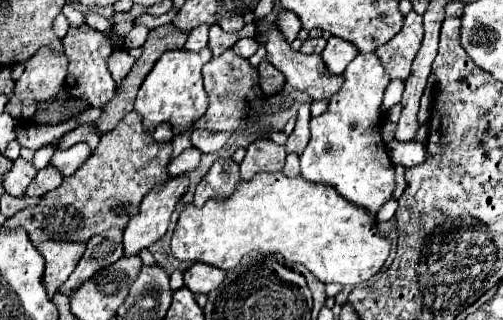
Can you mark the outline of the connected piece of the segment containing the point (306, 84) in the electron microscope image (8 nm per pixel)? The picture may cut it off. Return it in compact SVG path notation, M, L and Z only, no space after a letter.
M276 26L268 30L268 34L260 34L264 46L266 46L266 58L268 62L278 68L288 84L296 90L304 90L310 94L312 100L330 98L334 92L338 92L342 84L342 76L332 76L326 66L322 64L320 56L306 56L302 52L292 52L290 44L276 32Z

